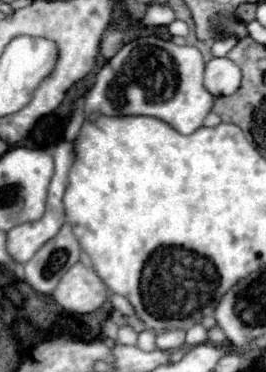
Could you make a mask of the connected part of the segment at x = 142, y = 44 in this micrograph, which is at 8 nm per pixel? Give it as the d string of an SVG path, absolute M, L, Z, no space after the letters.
M153 35L139 37L139 39L123 45L121 51L113 59L109 59L97 73L97 81L85 97L85 107L83 107L85 121L95 121L99 115L105 115L105 117L147 115L147 117L165 121L167 125L171 125L175 131L179 131L183 135L189 135L203 125L203 119L207 117L207 113L211 111L211 105L215 101L211 97L211 93L207 93L207 89L203 89L203 69L205 69L205 61L203 61L199 49L179 47L171 41L163 41Z

